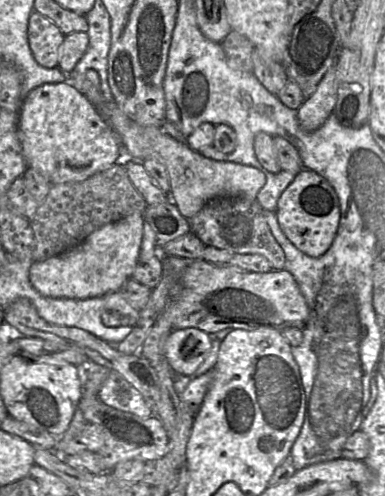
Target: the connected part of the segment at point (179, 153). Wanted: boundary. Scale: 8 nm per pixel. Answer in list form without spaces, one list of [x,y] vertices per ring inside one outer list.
[[[89,69],[78,75],[67,73],[65,83],[83,94],[96,110],[107,117],[110,127],[121,141],[124,150],[122,157],[129,157],[139,162],[155,159],[165,166],[170,185],[169,199],[176,205],[184,218],[193,218],[208,201],[217,197],[233,197],[254,201],[257,193],[264,186],[266,177],[255,168],[209,160],[201,156],[199,152],[190,149],[184,141],[176,141],[171,138],[159,127],[136,124],[114,100],[108,100],[105,97],[96,71]]]

